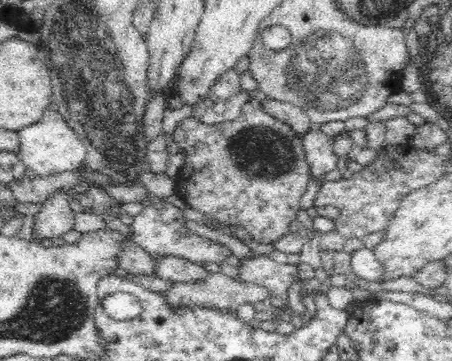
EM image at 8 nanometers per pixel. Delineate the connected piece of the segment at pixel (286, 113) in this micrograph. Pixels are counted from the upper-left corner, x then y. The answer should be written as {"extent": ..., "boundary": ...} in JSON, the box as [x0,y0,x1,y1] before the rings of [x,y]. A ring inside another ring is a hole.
{"extent":[248,91,312,135],"boundary":[[[248,91],[248,93],[251,97],[256,97],[262,103],[265,103],[265,107],[268,107],[267,112],[269,115],[286,123],[298,135],[304,135],[304,133],[308,133],[312,129],[310,118],[308,118],[304,110],[290,103],[272,99],[264,94],[260,94],[258,91]]]}

